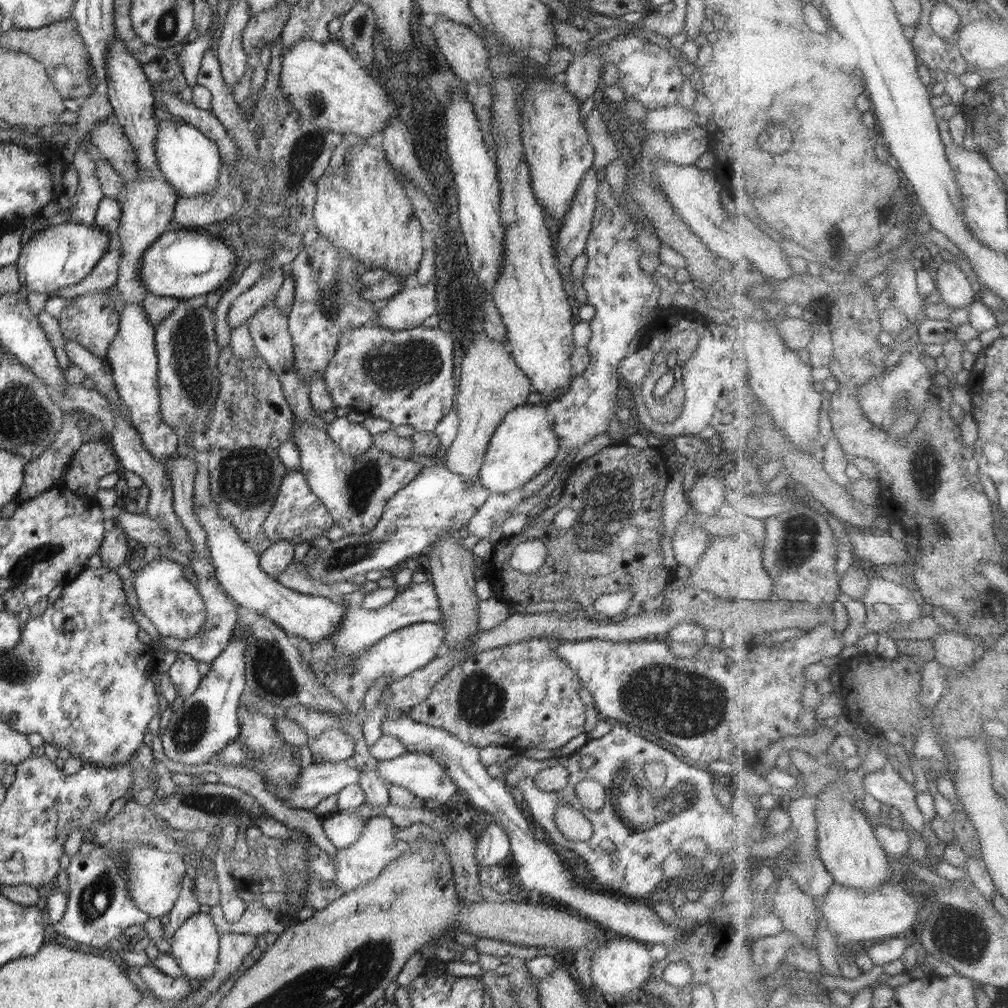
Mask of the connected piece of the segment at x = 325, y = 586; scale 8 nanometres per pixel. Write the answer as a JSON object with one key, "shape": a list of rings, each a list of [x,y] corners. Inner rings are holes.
{"shape":[[[303,561],[292,563],[284,572],[280,572],[275,578],[286,588],[310,596],[324,596],[336,600],[342,594],[360,590],[362,586],[356,586],[356,583],[350,584],[348,581],[332,583],[323,583],[313,579]]]}

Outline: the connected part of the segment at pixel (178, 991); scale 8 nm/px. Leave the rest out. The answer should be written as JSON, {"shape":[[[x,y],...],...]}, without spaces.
{"shape":[[[144,965],[137,969],[147,988],[162,1000],[175,1003],[186,998],[193,991],[186,976],[173,978],[162,973],[156,965]]]}

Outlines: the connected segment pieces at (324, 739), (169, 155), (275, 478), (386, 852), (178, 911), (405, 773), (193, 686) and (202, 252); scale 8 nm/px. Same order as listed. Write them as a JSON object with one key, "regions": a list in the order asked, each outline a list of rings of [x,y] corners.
{"regions":[[[[332,729],[315,738],[308,748],[317,762],[346,761],[355,751],[355,738],[340,729]]],[[[169,115],[159,120],[153,152],[159,170],[179,198],[206,196],[216,188],[220,167],[223,166],[220,149],[218,143],[200,132],[200,129],[194,128],[174,115]]],[[[227,345],[219,352],[218,366],[221,372],[219,392],[204,433],[211,444],[207,468],[211,496],[216,510],[236,527],[240,538],[260,556],[261,552],[271,545],[264,534],[262,523],[272,510],[273,500],[287,471],[285,464],[278,457],[278,447],[289,440],[289,428],[294,421],[294,414],[283,394],[279,376],[260,355],[241,359],[234,356],[232,347]]],[[[372,817],[367,820],[363,831],[357,838],[357,842],[348,848],[339,848],[335,860],[335,884],[337,888],[351,891],[354,888],[365,885],[381,873],[381,870],[389,865],[402,851],[407,849],[408,842],[398,840],[392,832],[394,820],[389,817]]],[[[185,874],[181,882],[179,897],[175,902],[174,908],[169,912],[170,923],[163,929],[166,942],[172,940],[174,932],[179,929],[181,924],[184,924],[188,917],[199,912],[201,904],[195,888],[195,880]]],[[[407,752],[392,760],[378,760],[377,771],[387,787],[394,786],[394,784],[402,786],[423,802],[432,799],[447,803],[459,791],[445,768],[435,758],[432,758],[432,755]]],[[[176,653],[176,662],[170,667],[168,674],[174,683],[177,696],[185,700],[198,689],[202,681],[202,674],[198,671],[198,662],[196,660],[192,659],[188,654]]],[[[170,230],[162,234],[152,246],[146,248],[146,252],[141,256],[141,283],[148,293],[156,296],[167,296],[184,299],[202,296],[216,290],[232,274],[236,266],[236,255],[233,248],[225,244],[225,241],[216,236],[215,230]]]]}

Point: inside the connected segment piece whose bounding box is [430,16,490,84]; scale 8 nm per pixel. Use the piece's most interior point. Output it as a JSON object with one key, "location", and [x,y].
{"location":[466,52]}

